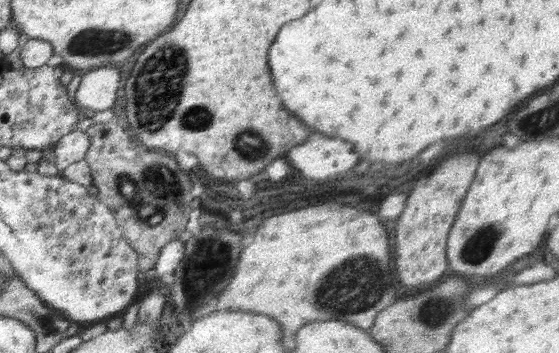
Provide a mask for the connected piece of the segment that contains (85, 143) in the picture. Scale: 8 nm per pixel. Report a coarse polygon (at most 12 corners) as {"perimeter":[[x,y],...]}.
{"perimeter":[[77,130],[54,147],[55,162],[64,171],[85,160],[92,138]]}

